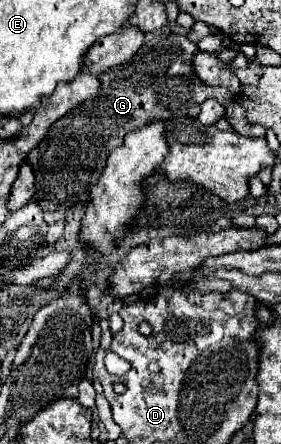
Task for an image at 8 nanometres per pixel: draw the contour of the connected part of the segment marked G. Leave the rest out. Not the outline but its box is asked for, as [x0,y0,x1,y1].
[27,35,231,209]

